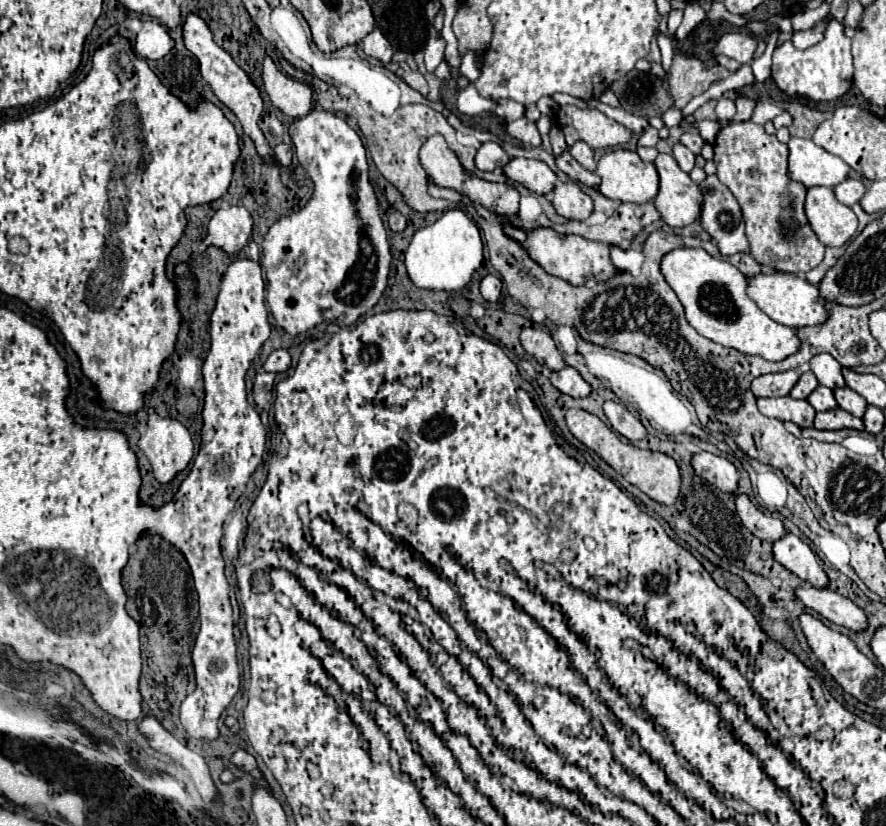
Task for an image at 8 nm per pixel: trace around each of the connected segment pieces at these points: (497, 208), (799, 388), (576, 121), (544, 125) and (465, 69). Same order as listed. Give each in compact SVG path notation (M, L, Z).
M434 134L432 138L428 138L420 150L420 162L422 168L426 170L428 178L442 188L452 188L464 196L468 196L472 202L482 204L484 208L488 208L490 212L498 214L498 216L514 216L518 212L518 202L520 202L520 194L514 190L514 186L510 184L494 184L494 182L486 182L470 172L466 172L460 164L460 160L456 158L456 154L448 148L446 140L440 134Z
M806 370L806 372L800 376L798 384L792 388L790 396L792 396L792 398L808 398L816 388L818 388L818 380L816 380L814 372L812 372L812 370Z
M562 106L558 110L558 124L566 136L568 146L582 140L592 150L622 146L632 138L632 132L616 120L598 110L580 110L576 106Z
M542 116L542 118L536 122L536 126L538 126L540 134L542 134L542 148L548 150L548 152L552 152L550 142L548 142L548 132L550 132L550 128L552 128L552 124L550 124L550 116Z
M466 50L462 56L462 66L460 66L460 74L464 74L466 78L470 78L470 82L474 82L478 78L478 66L476 66L476 52L474 50Z

